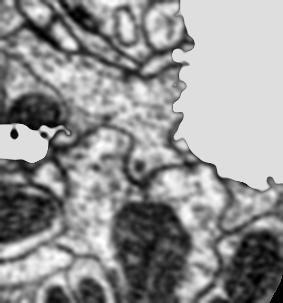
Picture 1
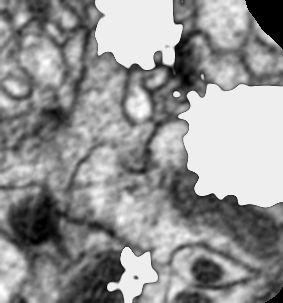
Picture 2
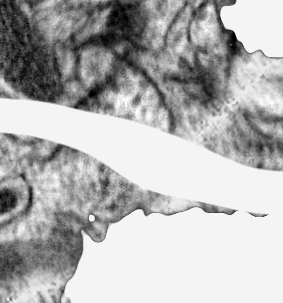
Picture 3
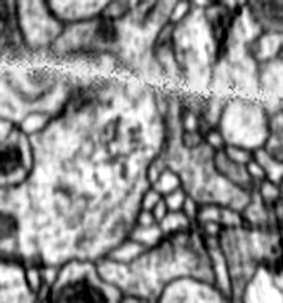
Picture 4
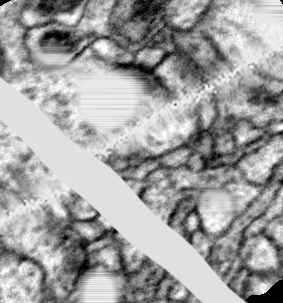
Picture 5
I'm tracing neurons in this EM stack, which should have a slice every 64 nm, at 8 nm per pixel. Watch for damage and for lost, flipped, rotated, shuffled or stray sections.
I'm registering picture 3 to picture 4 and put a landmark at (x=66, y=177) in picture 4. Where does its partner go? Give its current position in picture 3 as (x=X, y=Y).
(x=63, y=220)

